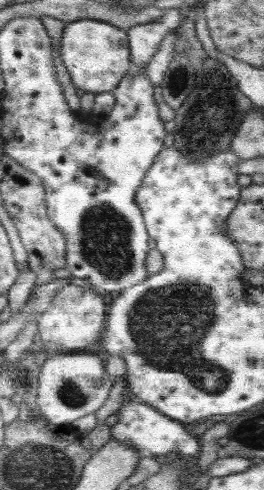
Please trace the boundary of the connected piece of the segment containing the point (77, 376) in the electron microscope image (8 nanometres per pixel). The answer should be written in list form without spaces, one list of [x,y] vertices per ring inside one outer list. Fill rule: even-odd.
[[[70,352],[43,359],[38,375],[38,391],[34,401],[35,410],[50,423],[61,427],[71,427],[73,421],[95,413],[106,401],[115,377],[105,371],[104,363],[96,352]]]

